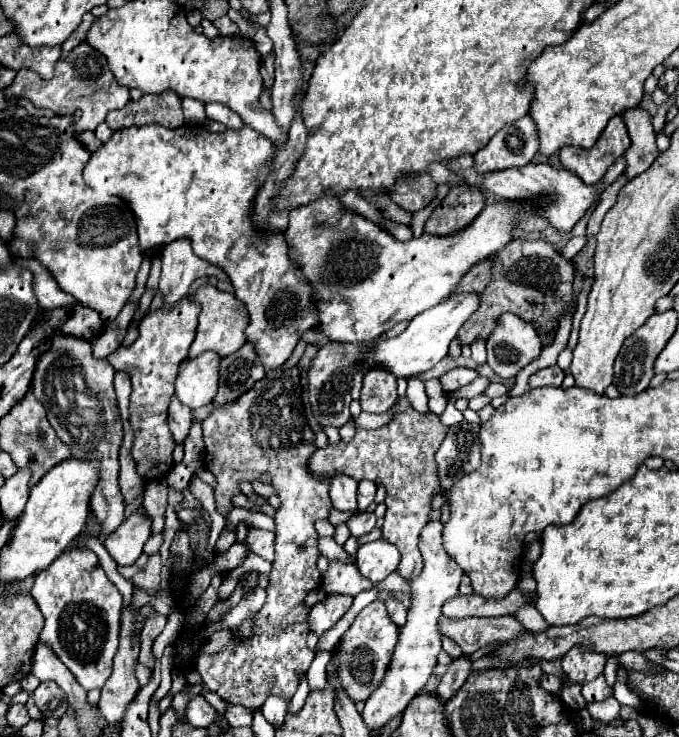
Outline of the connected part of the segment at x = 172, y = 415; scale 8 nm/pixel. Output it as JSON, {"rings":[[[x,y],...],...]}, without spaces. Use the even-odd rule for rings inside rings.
{"rings":[[[174,394],[170,400],[170,408],[168,408],[168,426],[170,426],[170,432],[178,444],[184,442],[190,422],[192,422],[192,410],[188,406],[180,404],[180,400]]]}

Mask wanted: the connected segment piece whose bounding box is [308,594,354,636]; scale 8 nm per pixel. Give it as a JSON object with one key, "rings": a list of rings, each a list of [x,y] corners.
{"rings":[[[328,594],[324,600],[314,604],[308,614],[310,630],[314,630],[320,636],[324,630],[332,628],[348,612],[352,600],[354,598],[348,594]]]}

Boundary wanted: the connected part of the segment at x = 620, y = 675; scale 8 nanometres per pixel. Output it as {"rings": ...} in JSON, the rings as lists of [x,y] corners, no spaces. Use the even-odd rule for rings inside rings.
{"rings":[[[618,668],[616,672],[616,684],[614,684],[614,698],[620,702],[620,704],[626,704],[626,706],[632,706],[636,710],[636,694],[632,694],[628,690],[628,686],[624,684],[624,678],[626,678],[626,670],[624,668]]]}

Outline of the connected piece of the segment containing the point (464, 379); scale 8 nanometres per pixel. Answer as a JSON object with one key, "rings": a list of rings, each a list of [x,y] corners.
{"rings":[[[454,368],[450,372],[446,372],[440,382],[442,382],[442,388],[444,392],[454,392],[458,388],[464,388],[468,386],[474,378],[478,378],[478,372],[476,370],[470,370],[470,368]]]}

